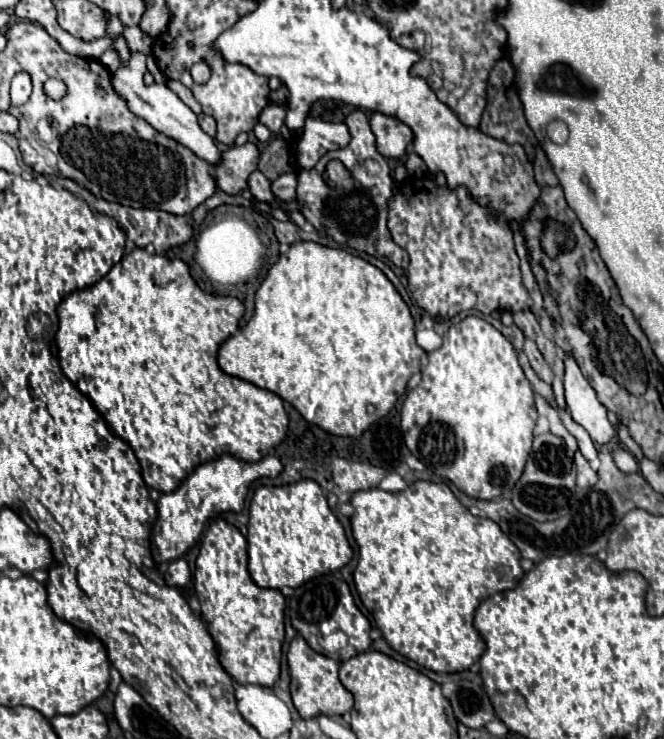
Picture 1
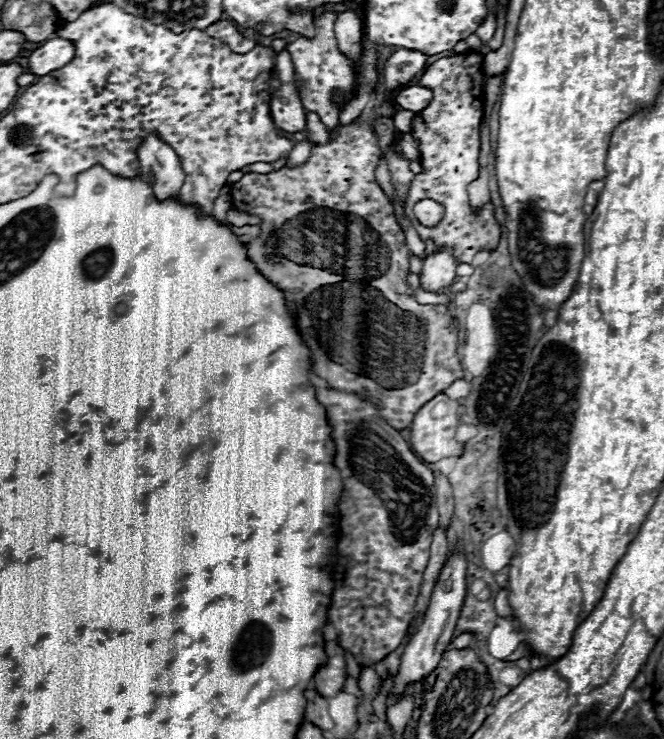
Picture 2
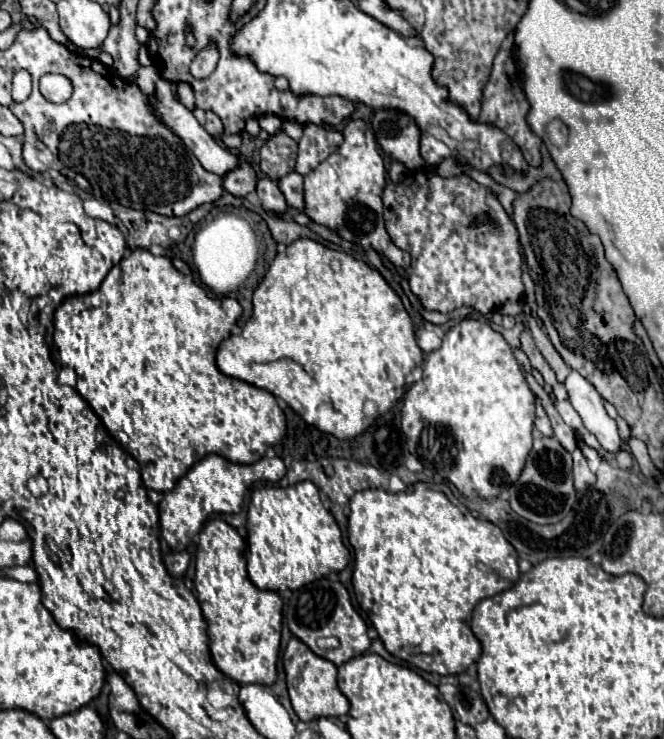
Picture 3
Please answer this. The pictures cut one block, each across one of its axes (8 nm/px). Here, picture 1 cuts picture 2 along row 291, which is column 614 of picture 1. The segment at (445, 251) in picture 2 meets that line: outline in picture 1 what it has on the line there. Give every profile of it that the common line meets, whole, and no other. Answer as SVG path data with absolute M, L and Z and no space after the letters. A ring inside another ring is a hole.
M566 356L566 378L564 378L564 390L566 390L566 404L570 408L572 418L590 434L590 438L598 444L608 444L616 438L616 428L606 416L606 406L598 400L596 390L584 378L576 362Z

